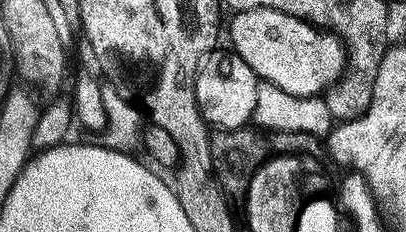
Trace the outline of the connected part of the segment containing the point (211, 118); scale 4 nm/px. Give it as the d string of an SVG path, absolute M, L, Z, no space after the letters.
M218 50L209 61L201 67L197 79L197 101L201 119L206 125L214 124L214 129L234 132L253 124L255 106L259 106L259 86L255 70L243 62L243 58L232 50Z

